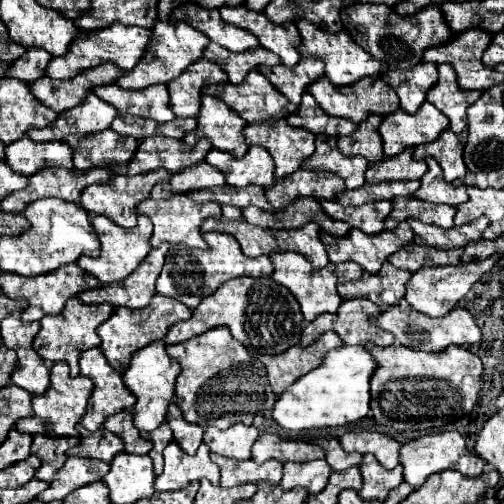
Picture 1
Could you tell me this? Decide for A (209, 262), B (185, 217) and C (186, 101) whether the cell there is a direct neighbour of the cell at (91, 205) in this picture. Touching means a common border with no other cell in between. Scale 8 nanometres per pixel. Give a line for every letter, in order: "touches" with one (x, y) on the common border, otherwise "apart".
A: apart
B: touches (139, 203)
C: apart

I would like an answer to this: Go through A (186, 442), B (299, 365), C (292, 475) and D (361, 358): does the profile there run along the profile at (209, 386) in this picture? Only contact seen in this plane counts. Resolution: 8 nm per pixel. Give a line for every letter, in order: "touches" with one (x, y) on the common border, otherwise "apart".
A: touches (184, 418)
B: touches (267, 376)
C: apart
D: touches (273, 406)

